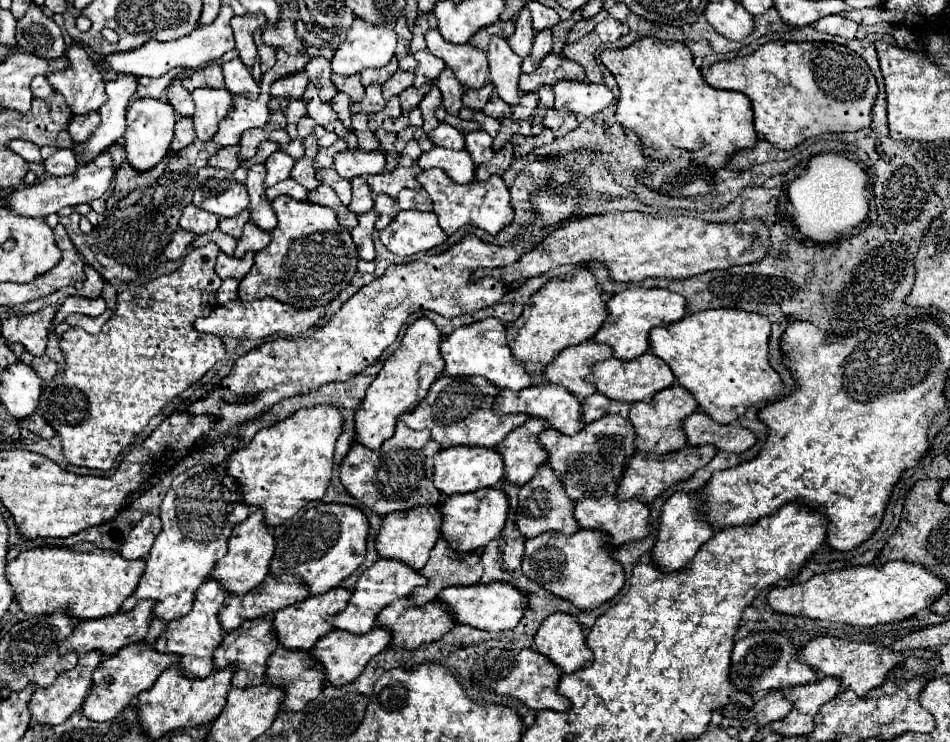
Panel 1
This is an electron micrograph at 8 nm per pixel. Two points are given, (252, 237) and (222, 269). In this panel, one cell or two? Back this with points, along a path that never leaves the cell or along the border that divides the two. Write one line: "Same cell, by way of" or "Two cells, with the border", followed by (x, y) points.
Two cells, with the border (234, 256), (236, 256), (237, 258), (242, 258), (246, 254), (246, 251), (253, 251), (255, 254)

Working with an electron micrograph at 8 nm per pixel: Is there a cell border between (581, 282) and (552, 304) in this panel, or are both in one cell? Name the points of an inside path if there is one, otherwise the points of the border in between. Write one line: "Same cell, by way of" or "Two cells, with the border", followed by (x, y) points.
Same cell, by way of (567, 294)

